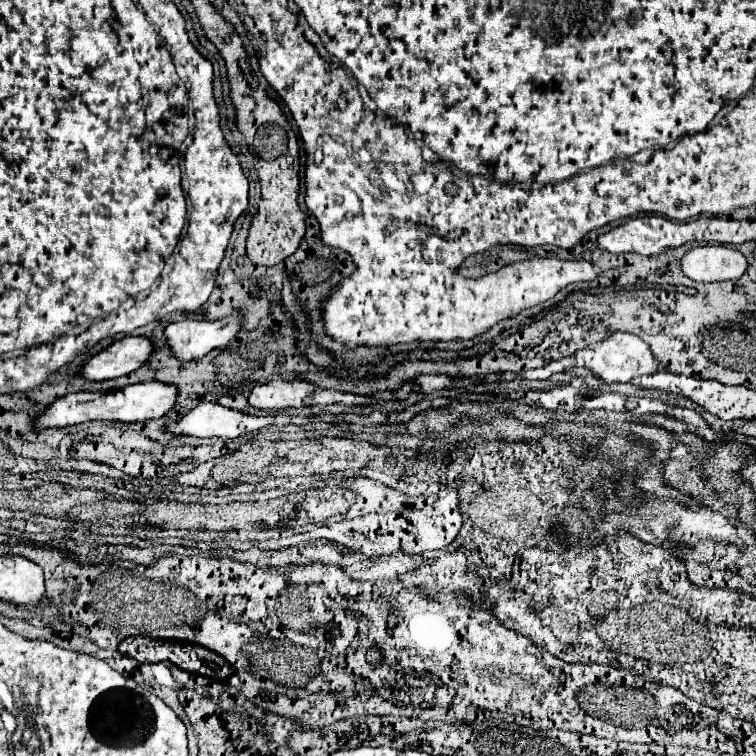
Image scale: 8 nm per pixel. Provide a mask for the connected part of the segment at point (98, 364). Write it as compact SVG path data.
M125 337L113 341L109 347L93 355L79 369L79 375L87 381L103 381L131 373L139 369L153 351L153 345L145 337Z

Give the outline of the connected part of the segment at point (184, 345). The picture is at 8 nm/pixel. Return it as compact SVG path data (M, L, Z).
M229 315L219 321L173 321L163 329L167 347L177 361L197 361L209 351L227 345L241 329L239 317Z

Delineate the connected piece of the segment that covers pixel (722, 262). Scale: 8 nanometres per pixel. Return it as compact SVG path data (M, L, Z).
M725 245L691 247L679 261L681 273L693 281L715 283L739 279L747 269L747 259L741 251Z

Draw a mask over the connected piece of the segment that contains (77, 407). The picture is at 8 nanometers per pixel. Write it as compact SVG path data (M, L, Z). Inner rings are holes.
M157 381L149 383L137 383L137 385L127 385L123 389L115 391L95 391L95 393L69 393L59 399L55 399L49 409L37 415L33 423L33 431L39 433L47 427L71 427L79 425L85 421L123 421L123 423L133 423L133 421L147 421L147 419L159 419L163 417L177 399L177 389L175 385L165 385Z

